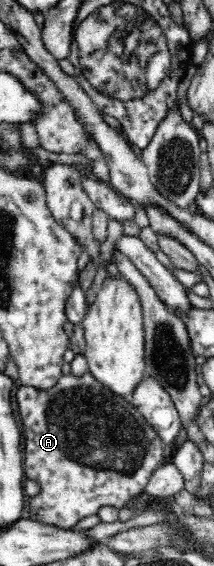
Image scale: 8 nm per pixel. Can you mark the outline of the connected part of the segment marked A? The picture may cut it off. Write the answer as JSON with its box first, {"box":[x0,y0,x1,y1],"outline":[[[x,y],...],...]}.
{"box":[16,372,164,530],"outline":[[[90,372],[79,377],[72,373],[62,375],[48,390],[22,385],[16,392],[16,400],[24,427],[24,472],[41,486],[40,494],[26,498],[29,518],[38,523],[68,530],[81,518],[96,514],[102,506],[120,509],[131,496],[145,490],[154,470],[162,465],[164,442],[158,433],[132,401],[115,395]]]}

